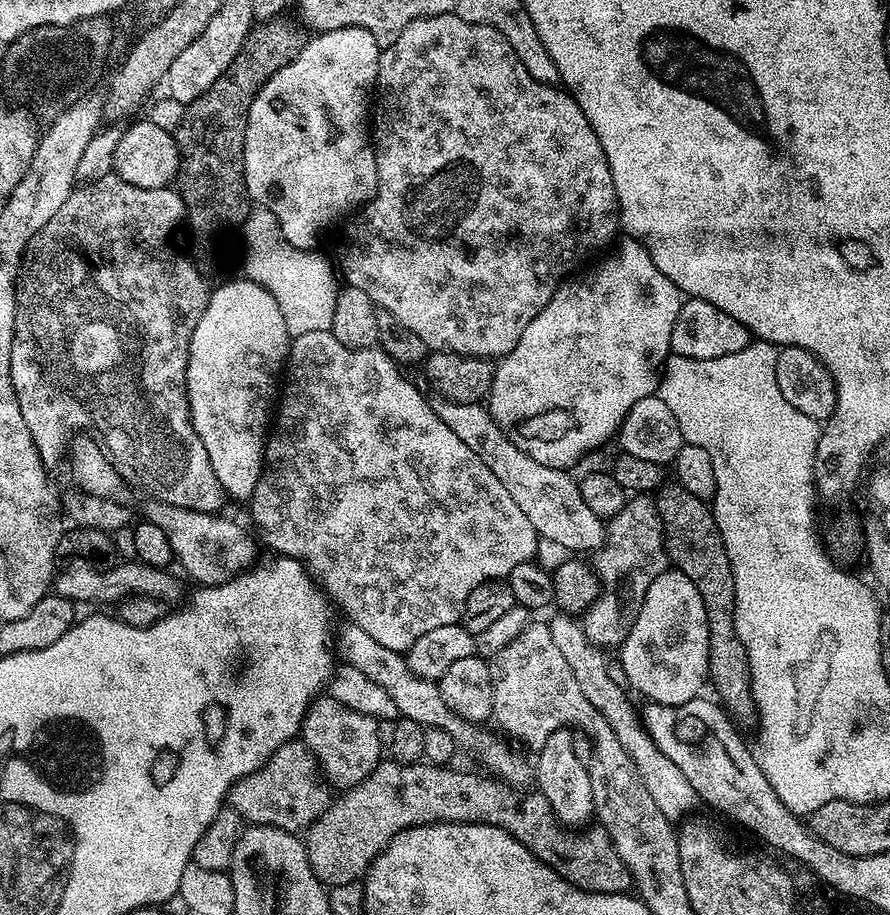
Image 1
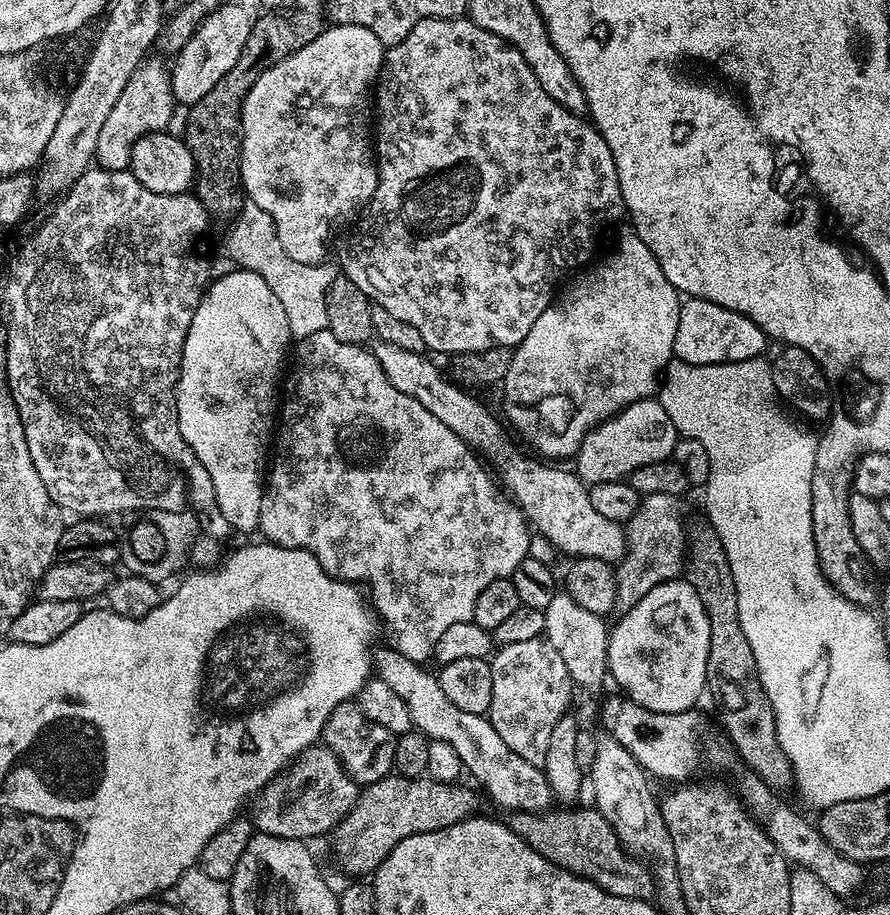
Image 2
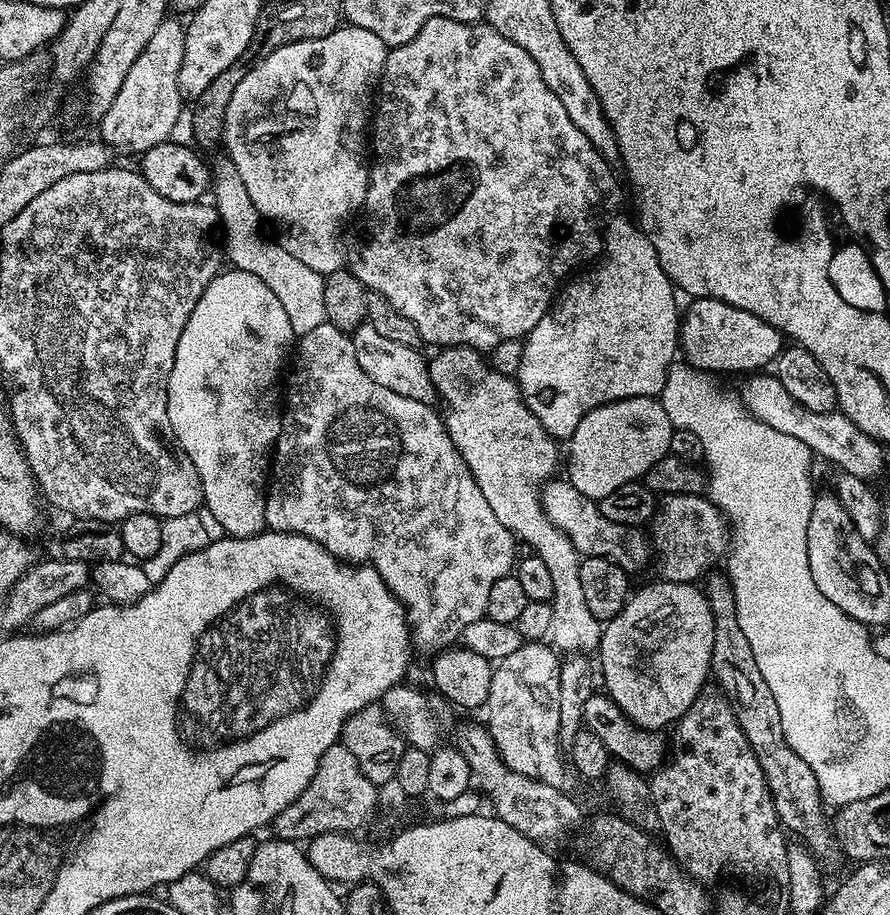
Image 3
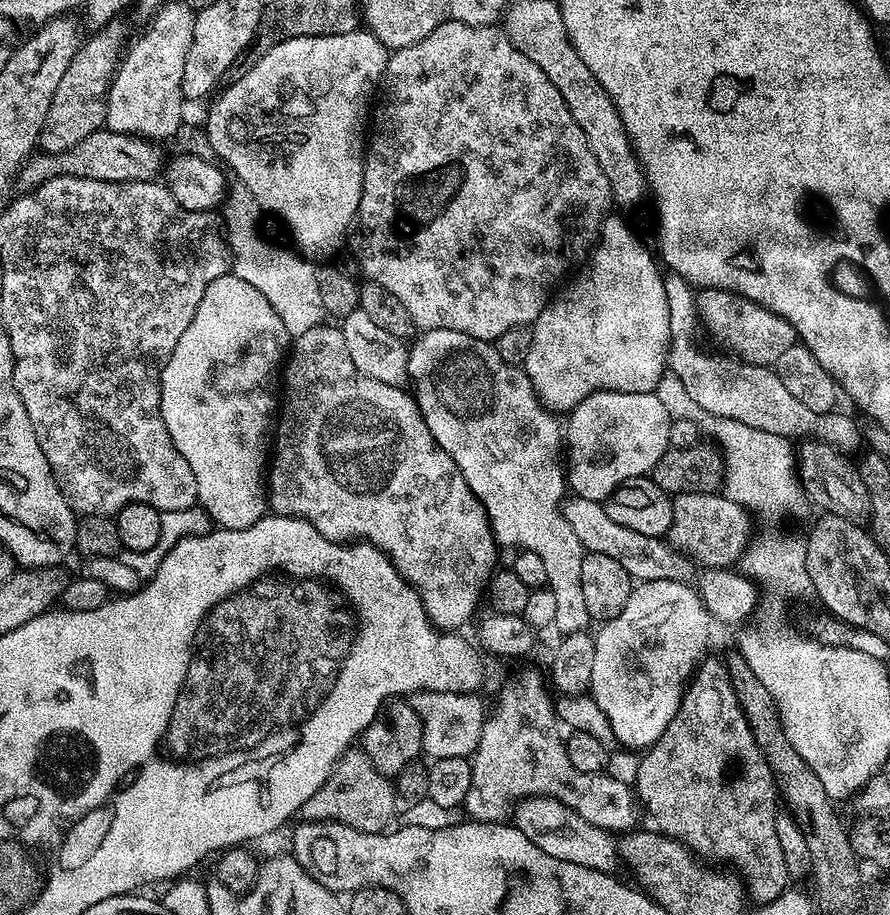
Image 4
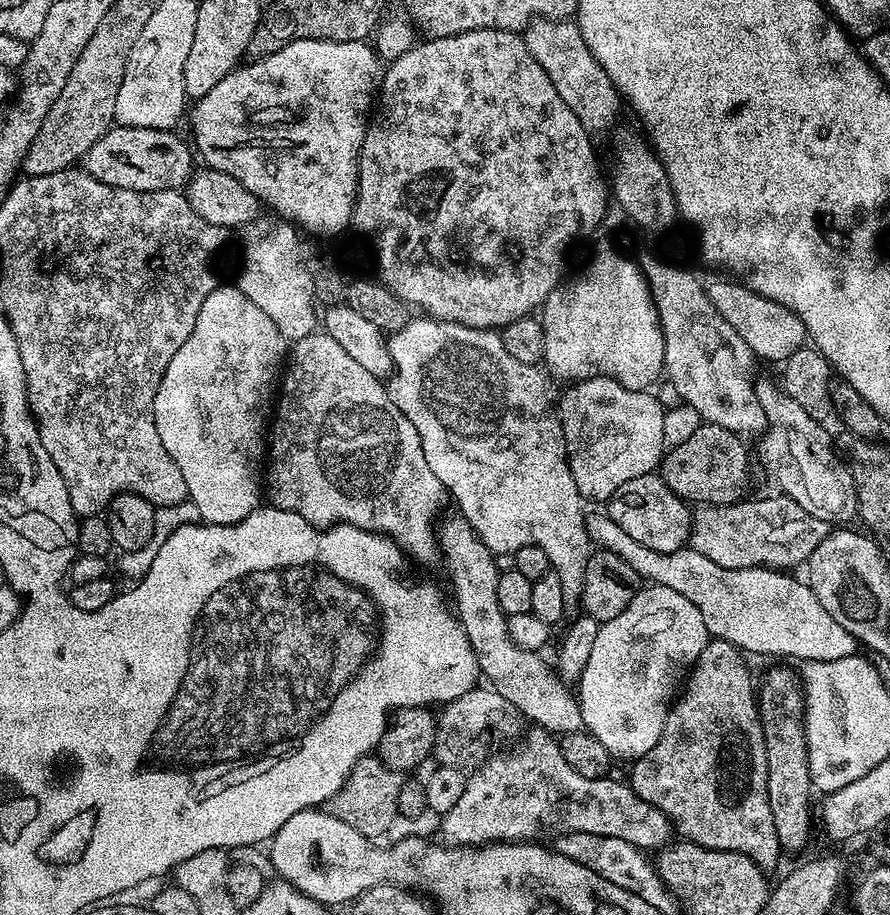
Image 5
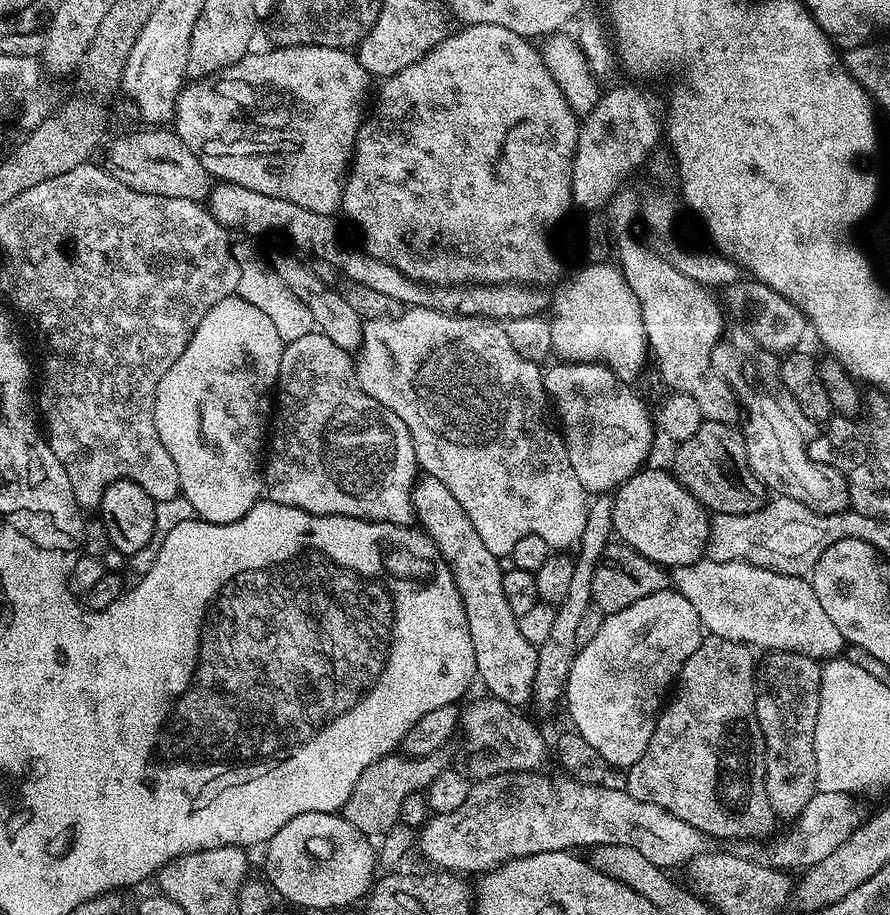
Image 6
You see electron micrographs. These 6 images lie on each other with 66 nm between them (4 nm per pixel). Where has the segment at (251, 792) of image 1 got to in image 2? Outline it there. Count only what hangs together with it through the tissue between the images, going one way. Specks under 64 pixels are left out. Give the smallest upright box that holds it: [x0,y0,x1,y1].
[250,746,358,842]

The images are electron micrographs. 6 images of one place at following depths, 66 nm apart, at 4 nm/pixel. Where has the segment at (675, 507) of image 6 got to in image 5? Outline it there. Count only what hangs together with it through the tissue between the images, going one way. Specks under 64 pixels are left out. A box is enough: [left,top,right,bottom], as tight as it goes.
[606,471,694,552]

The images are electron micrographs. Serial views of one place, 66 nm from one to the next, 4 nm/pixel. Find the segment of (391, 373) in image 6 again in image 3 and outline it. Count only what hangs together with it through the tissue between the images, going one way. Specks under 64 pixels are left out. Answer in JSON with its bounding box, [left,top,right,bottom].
[428,346,602,652]

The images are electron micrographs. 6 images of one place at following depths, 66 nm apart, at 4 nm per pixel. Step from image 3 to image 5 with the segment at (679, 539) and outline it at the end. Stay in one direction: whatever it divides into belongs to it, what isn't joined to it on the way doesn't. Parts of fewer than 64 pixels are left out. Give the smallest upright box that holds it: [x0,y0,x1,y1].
[690,494,830,570]

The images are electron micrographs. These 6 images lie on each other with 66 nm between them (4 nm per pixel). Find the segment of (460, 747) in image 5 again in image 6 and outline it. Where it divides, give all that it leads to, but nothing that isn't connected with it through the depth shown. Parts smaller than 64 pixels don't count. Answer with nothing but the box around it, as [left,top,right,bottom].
[460,698,550,782]

